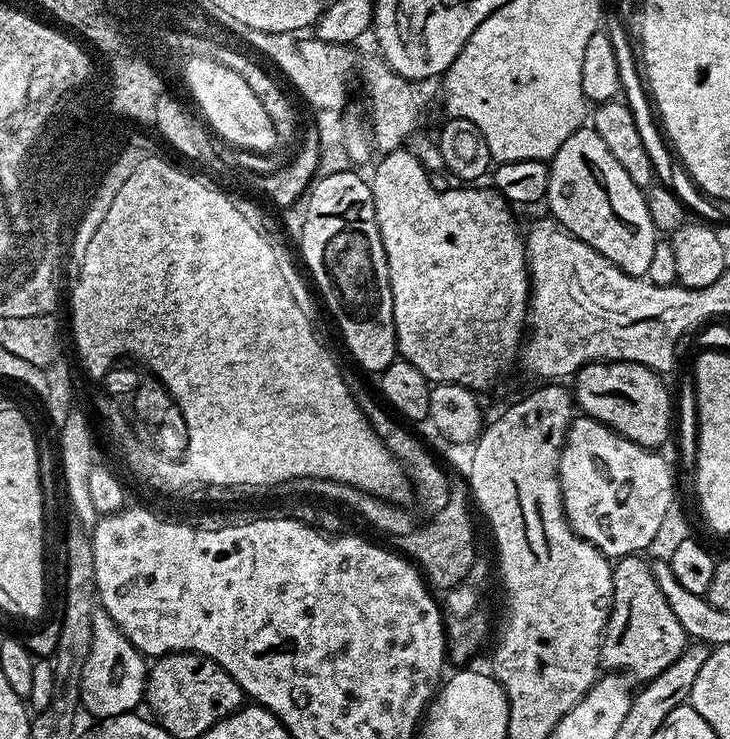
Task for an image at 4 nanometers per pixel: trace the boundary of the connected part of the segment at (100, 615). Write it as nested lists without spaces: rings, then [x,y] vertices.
[[[98,610],[92,615],[92,645],[90,654],[84,663],[83,674],[80,676],[80,702],[85,713],[107,718],[117,716],[123,712],[136,712],[139,704],[146,696],[149,665],[144,653],[139,652],[132,643],[122,634],[122,630],[108,617],[108,613]]]

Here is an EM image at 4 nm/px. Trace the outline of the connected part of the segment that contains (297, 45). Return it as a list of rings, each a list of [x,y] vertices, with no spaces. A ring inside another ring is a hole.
[[[260,31],[255,51],[264,54],[288,76],[301,96],[314,108],[340,111],[348,98],[348,78],[354,68],[353,49],[347,45],[328,45],[314,36],[297,36],[290,32]],[[332,58],[332,67],[327,66]]]

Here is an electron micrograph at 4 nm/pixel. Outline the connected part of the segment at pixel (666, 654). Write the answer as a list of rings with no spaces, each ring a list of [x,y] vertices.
[[[640,554],[619,557],[612,569],[612,606],[608,614],[608,625],[604,628],[604,638],[600,646],[600,663],[605,669],[619,670],[631,674],[640,682],[653,680],[666,670],[668,664],[673,664],[686,647],[686,635],[678,619],[674,616],[670,605],[663,597],[658,582],[652,573],[652,565]]]

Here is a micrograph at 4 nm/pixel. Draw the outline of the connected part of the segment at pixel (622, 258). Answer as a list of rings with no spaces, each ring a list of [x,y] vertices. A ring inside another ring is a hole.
[[[581,126],[577,132],[570,134],[566,142],[552,155],[550,161],[550,186],[546,197],[546,205],[551,219],[555,220],[565,232],[574,238],[586,242],[598,254],[602,254],[614,266],[618,266],[631,276],[647,277],[650,261],[654,255],[654,246],[658,233],[647,209],[645,189],[640,188],[631,178],[630,172],[618,163],[618,158],[610,154],[610,146],[595,127]]]

